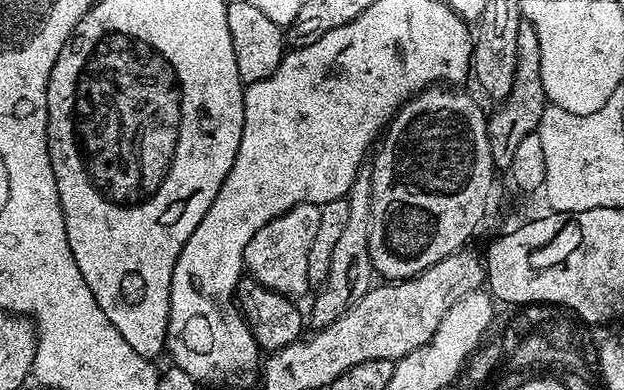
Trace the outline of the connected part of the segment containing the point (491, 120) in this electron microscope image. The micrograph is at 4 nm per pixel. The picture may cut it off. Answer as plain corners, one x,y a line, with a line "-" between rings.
523,20
520,23
520,36
516,39
516,75
508,95
497,102
498,110
489,114
486,130
490,136
490,150
494,160
494,168
498,171
509,170
512,155
516,155
516,147
524,140
524,135
535,132
547,107
544,83
540,79
540,39
533,22

